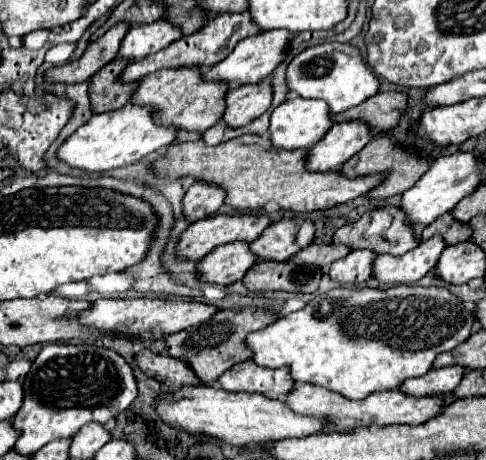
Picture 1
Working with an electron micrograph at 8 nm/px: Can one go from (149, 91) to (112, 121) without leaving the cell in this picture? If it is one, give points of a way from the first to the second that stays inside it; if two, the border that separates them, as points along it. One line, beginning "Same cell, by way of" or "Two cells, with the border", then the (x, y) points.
Two cells, with the border (132, 103), (141, 106), (155, 107), (158, 110), (158, 113), (154, 115), (154, 119), (158, 123), (167, 126), (176, 126), (178, 129)

